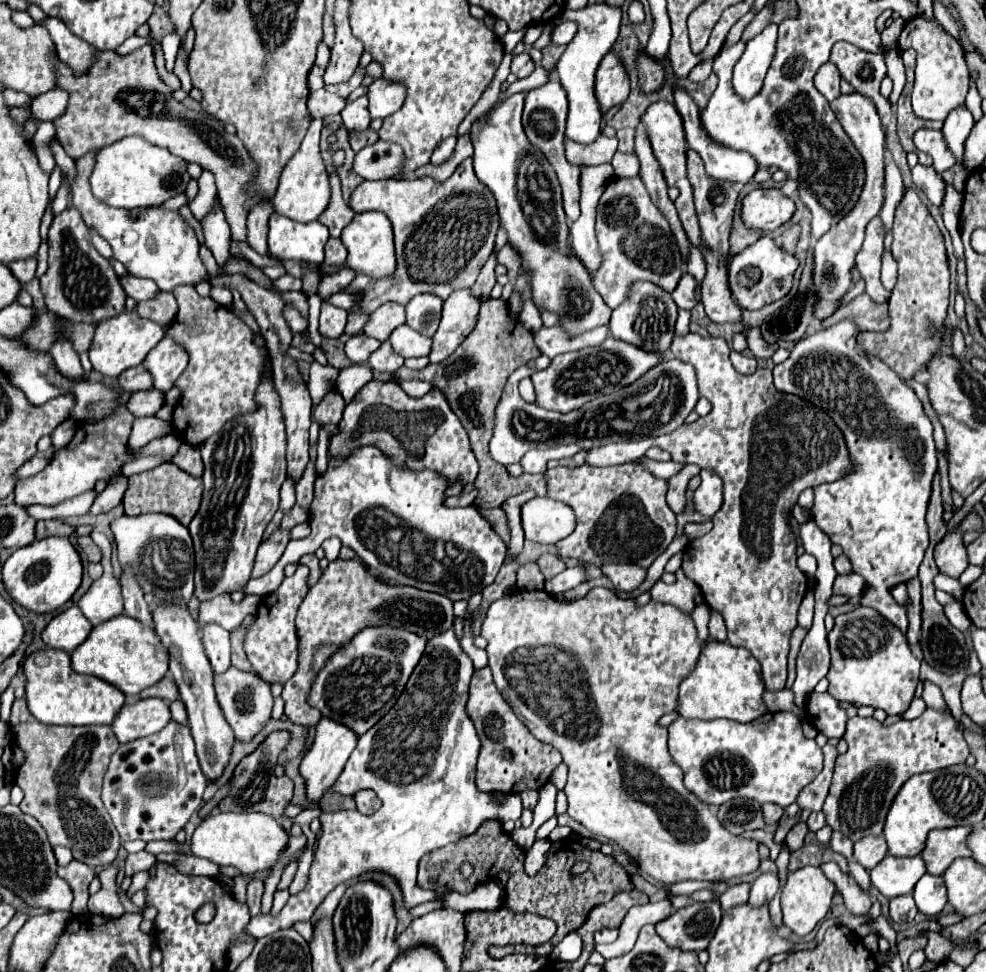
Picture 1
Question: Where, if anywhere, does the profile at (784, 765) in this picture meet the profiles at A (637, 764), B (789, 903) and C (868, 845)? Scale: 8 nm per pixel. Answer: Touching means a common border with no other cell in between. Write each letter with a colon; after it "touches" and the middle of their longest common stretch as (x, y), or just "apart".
A: touches (683, 774)
B: apart
C: apart

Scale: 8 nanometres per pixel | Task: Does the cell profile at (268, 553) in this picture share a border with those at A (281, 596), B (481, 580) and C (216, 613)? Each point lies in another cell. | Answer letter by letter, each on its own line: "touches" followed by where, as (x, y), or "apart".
A: apart
B: touches (275, 563)
C: apart

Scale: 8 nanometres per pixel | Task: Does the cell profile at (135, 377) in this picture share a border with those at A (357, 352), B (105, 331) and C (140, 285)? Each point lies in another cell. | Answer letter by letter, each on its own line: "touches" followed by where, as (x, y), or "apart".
A: apart
B: touches (128, 368)
C: apart

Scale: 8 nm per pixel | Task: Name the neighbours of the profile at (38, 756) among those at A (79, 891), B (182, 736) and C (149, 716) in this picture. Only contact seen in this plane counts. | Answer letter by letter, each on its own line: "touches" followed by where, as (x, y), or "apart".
A: touches (84, 863)
B: touches (101, 796)
C: touches (114, 734)

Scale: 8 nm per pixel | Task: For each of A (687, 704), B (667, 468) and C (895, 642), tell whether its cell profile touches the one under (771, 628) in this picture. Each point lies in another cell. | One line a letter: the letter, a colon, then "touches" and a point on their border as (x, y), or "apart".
A: touches (754, 657)
B: touches (678, 461)
C: apart

